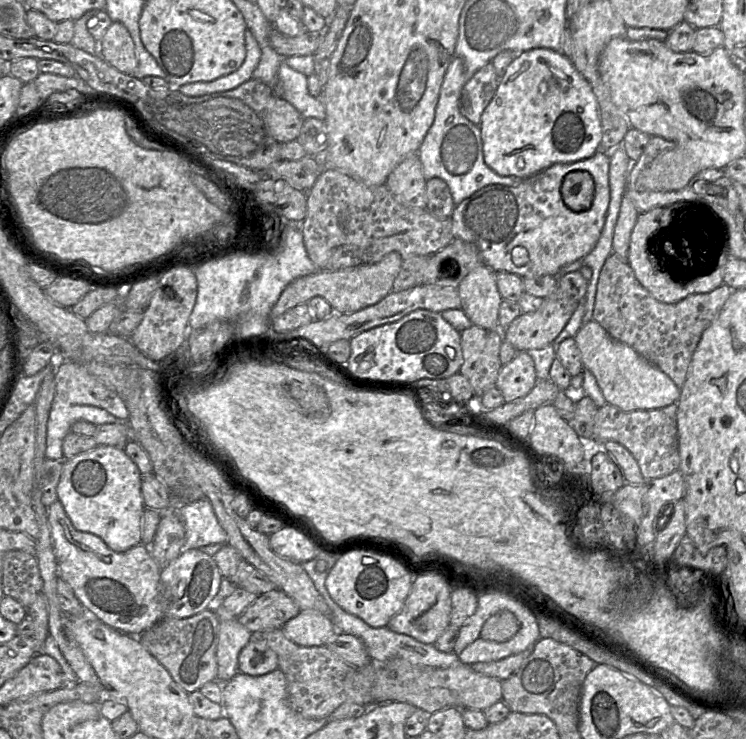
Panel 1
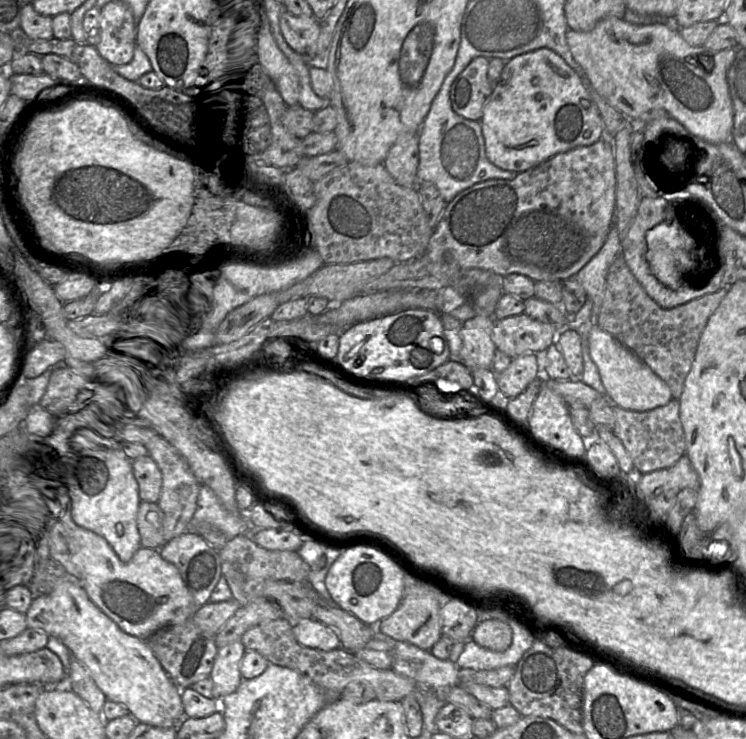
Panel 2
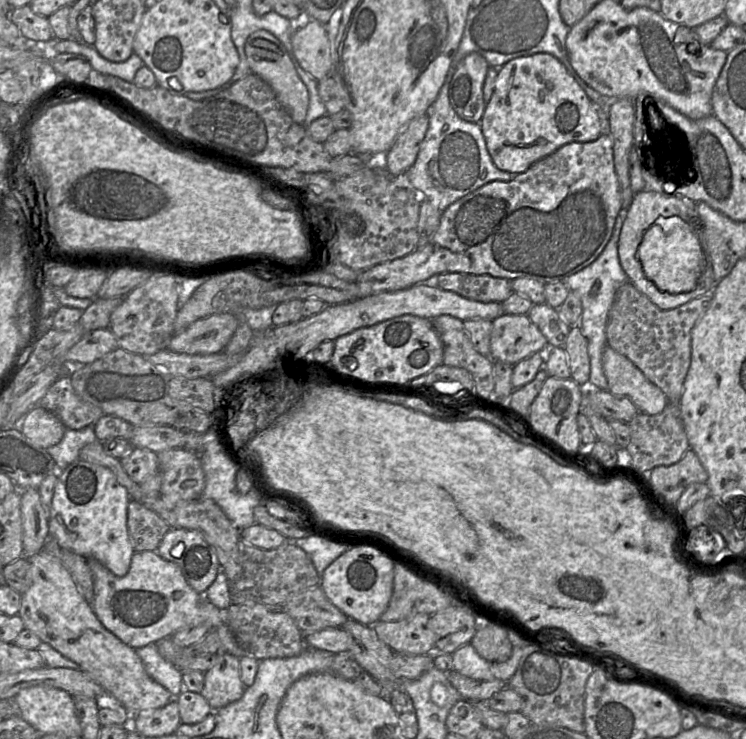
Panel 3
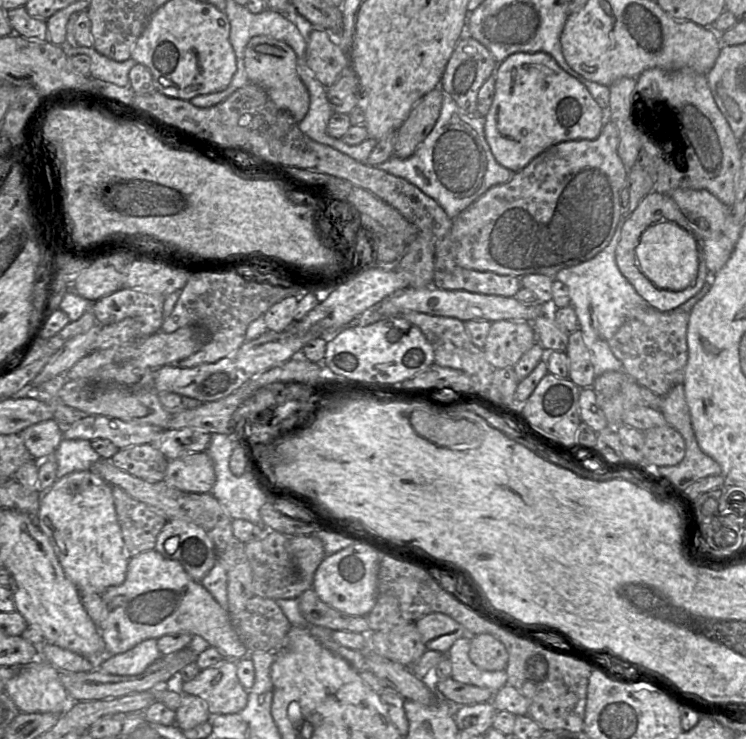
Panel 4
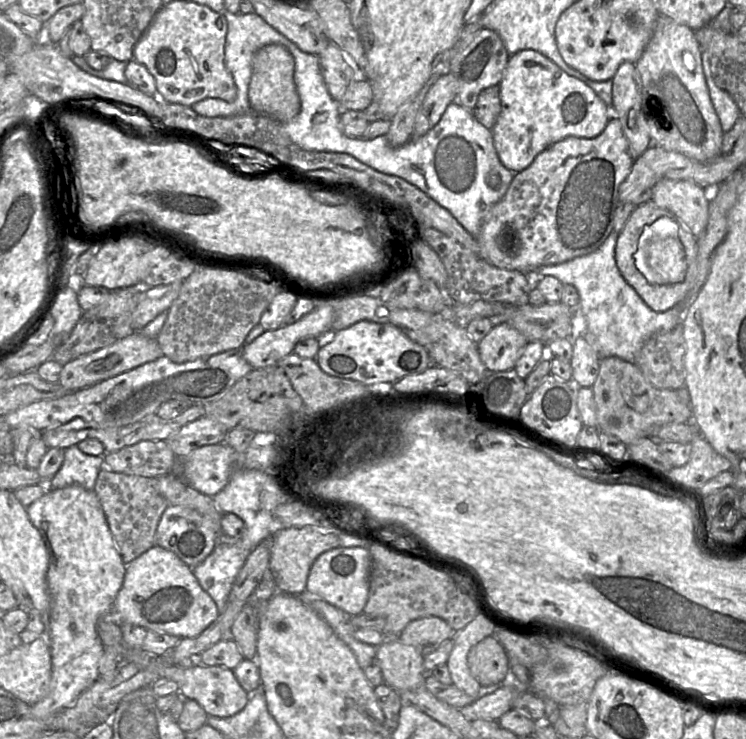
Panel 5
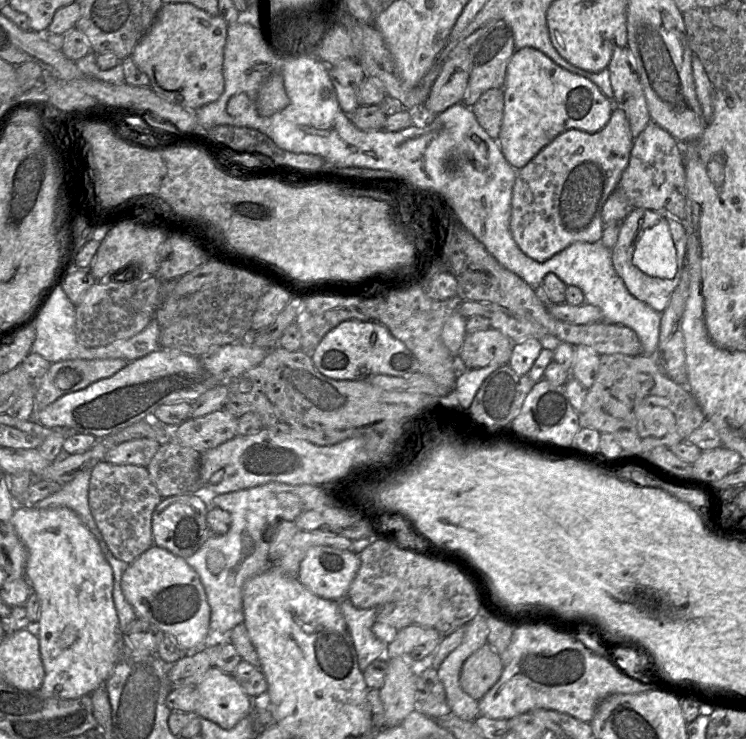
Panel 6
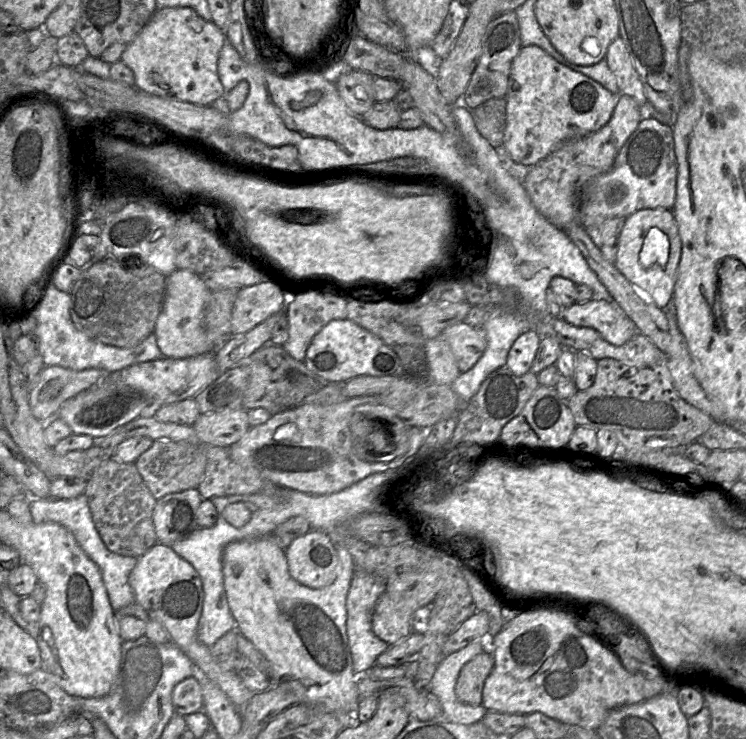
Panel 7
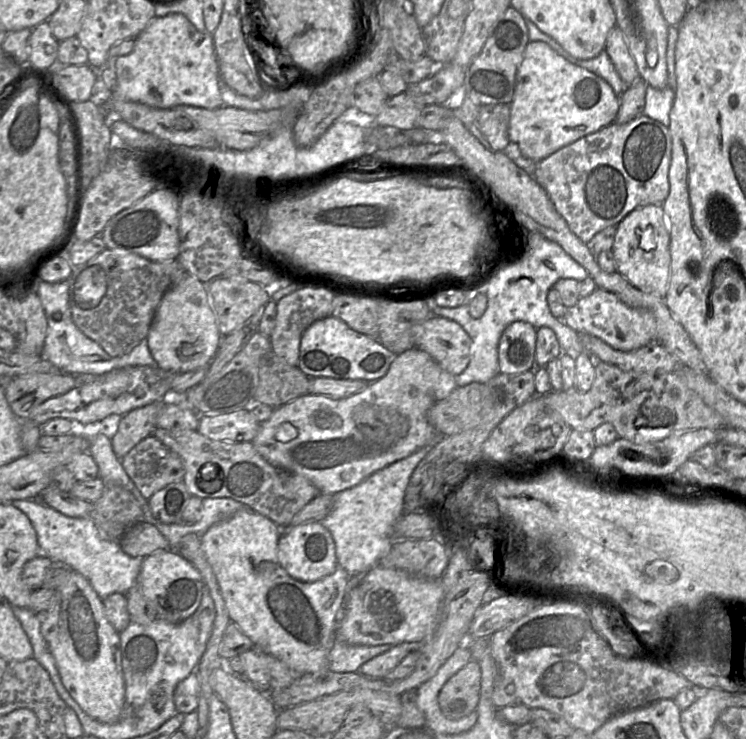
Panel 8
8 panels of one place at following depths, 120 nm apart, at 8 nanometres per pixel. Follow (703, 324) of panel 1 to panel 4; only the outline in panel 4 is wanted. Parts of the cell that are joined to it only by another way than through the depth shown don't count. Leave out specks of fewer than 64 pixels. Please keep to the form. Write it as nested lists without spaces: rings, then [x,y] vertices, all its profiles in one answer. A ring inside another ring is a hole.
[[[652,307],[629,317],[609,340],[612,353],[622,363],[623,371],[638,384],[658,396],[665,396],[675,385],[684,384],[684,369],[688,359],[687,327],[689,313],[680,310],[660,312]]]

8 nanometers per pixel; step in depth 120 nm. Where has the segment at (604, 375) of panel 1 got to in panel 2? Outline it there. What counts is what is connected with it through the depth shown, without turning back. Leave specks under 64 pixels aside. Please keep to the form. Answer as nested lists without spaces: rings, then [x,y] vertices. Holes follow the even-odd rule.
[[[598,325],[593,326],[588,336],[589,353],[598,368],[607,398],[614,406],[637,412],[649,411],[667,405],[672,393],[667,385],[638,356]]]

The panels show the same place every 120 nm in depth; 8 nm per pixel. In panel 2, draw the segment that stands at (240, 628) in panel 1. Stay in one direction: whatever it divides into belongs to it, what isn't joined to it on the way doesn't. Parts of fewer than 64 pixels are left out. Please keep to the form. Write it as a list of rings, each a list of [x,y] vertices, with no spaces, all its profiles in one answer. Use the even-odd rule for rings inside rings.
[[[239,641],[219,647],[209,678],[213,682],[213,698],[222,699],[236,691],[242,681],[240,661],[246,649]]]

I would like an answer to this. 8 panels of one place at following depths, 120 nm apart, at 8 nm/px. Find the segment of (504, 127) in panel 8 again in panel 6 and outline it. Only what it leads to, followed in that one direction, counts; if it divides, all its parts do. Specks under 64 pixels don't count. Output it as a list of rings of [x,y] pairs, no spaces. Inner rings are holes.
[[[489,89],[484,92],[472,107],[472,112],[486,133],[498,140],[504,112],[503,90]]]

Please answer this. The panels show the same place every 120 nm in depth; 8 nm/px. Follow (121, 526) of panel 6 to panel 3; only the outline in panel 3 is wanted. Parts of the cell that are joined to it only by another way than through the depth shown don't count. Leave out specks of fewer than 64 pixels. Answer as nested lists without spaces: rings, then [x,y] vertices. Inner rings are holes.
[[[132,499],[127,509],[127,528],[135,552],[156,551],[164,535],[171,529],[155,511]]]

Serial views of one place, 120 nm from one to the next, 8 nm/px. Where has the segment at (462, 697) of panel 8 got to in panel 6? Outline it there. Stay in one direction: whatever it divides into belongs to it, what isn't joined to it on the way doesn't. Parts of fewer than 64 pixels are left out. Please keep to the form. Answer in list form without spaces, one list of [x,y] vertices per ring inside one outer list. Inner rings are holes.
[[[486,643],[465,660],[460,672],[460,686],[479,701],[500,679],[503,668],[501,656]]]

